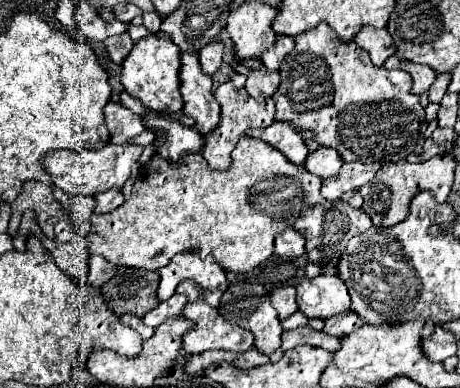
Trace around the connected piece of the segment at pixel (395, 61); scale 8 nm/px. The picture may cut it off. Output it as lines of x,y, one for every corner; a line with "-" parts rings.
392,55
384,67
396,67
396,69
402,69
402,71
408,71
414,79
414,95
422,95
430,89
430,85
434,83
436,79
436,73
432,67
426,67
426,65
418,65
418,63
410,63
410,61
404,61
404,59
398,59
398,55

